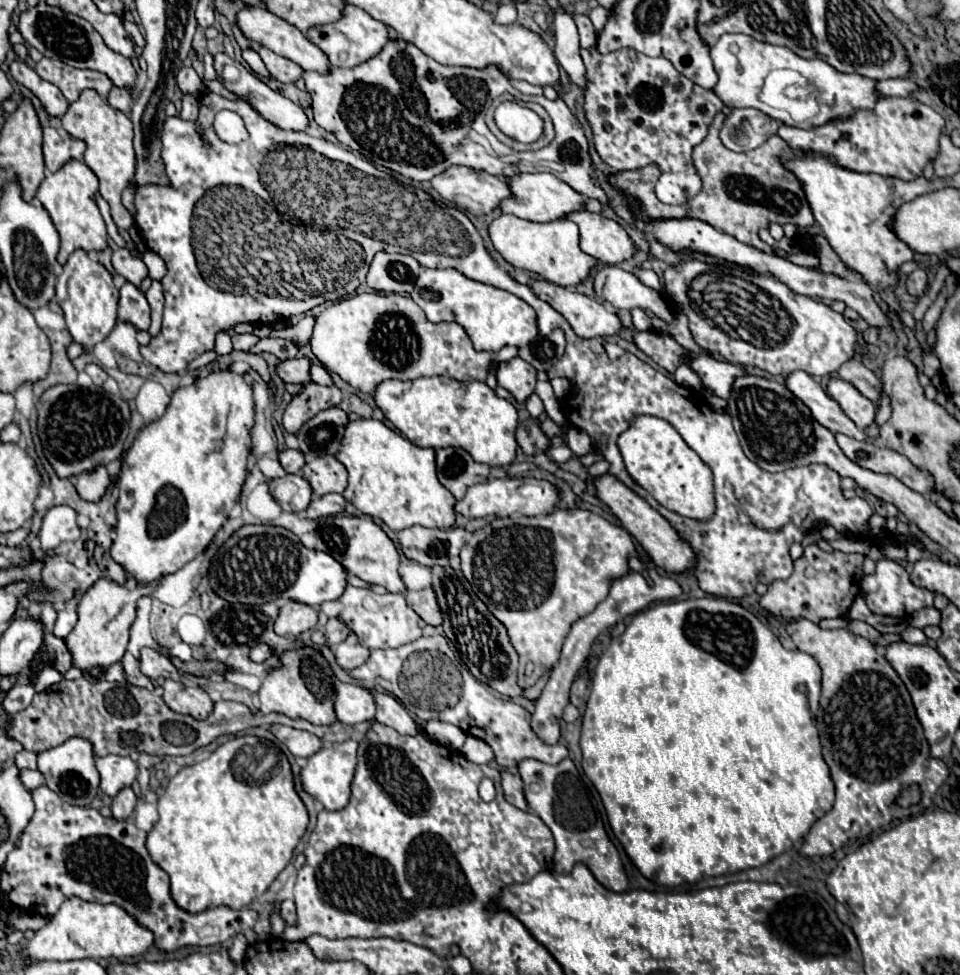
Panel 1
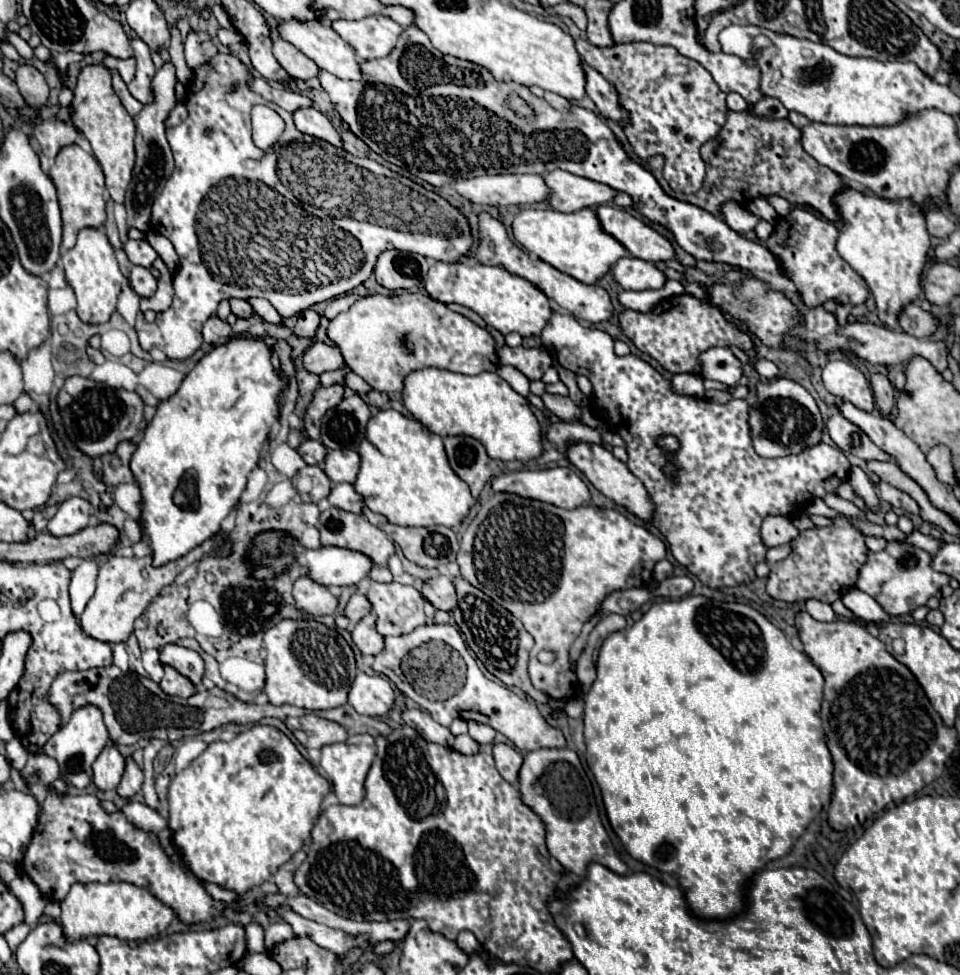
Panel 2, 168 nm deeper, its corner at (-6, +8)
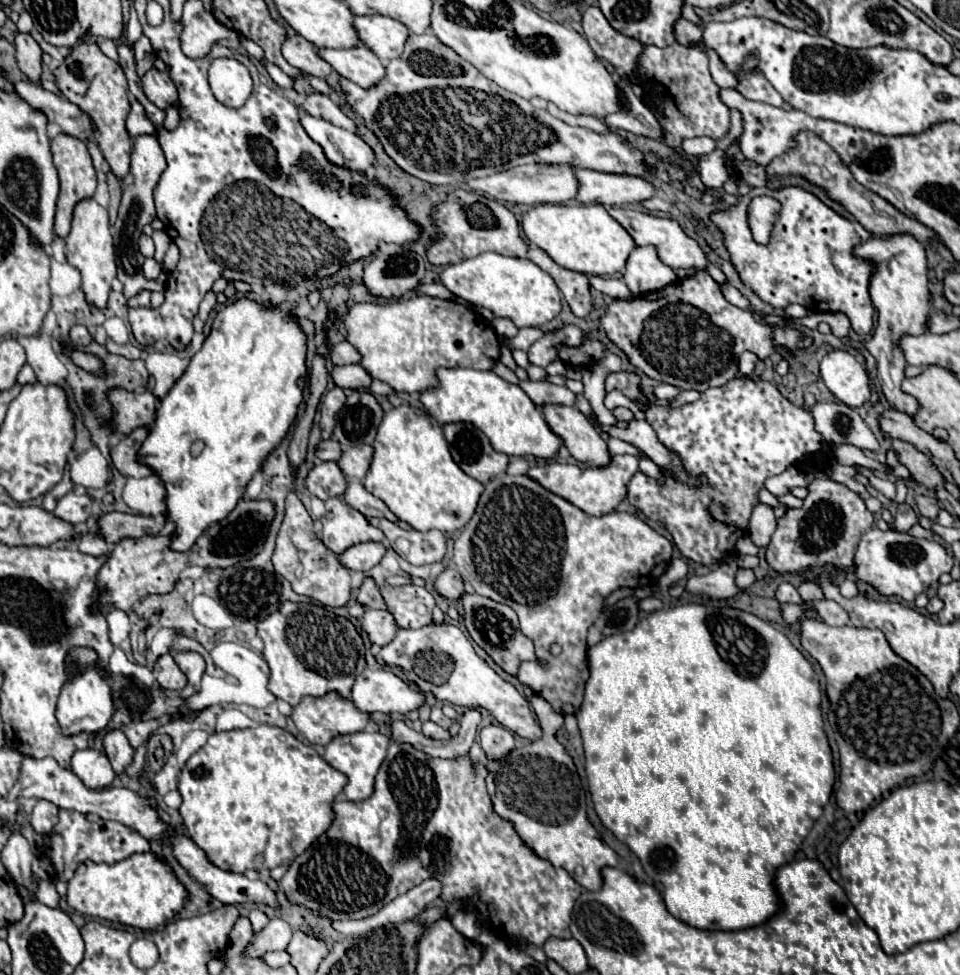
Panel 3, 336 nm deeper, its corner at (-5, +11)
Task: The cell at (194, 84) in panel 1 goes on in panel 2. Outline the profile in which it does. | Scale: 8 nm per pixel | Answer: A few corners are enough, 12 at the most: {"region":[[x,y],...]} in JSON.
{"region":[[192,33],[184,43],[188,69],[194,71],[216,55],[206,33]]}

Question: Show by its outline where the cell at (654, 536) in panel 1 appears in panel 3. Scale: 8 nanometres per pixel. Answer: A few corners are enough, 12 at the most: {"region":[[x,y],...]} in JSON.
{"region":[[543,404],[541,412],[573,458],[609,464],[605,440],[577,408]]}

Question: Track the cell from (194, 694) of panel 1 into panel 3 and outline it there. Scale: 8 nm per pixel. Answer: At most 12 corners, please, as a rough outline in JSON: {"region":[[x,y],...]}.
{"region":[[171,654],[157,658],[153,676],[163,688],[181,690],[187,684]]}

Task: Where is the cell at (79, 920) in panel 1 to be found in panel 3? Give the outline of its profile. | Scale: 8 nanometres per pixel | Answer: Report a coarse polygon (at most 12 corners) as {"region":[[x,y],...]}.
{"region":[[153,852],[77,866],[79,914],[155,930],[189,892]]}

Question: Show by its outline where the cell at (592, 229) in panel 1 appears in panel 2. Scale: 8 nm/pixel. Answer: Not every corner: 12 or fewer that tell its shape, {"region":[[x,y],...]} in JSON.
{"region":[[612,205],[596,207],[602,229],[644,261],[674,259],[652,227]]}

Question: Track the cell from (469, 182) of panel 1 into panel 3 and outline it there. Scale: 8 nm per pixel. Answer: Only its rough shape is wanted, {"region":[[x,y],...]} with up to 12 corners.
{"region":[[525,164],[469,180],[511,204],[565,204],[577,196],[571,164]]}

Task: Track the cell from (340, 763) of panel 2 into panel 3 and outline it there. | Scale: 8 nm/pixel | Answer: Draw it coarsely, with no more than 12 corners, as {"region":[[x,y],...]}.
{"region":[[381,732],[333,738],[323,758],[347,774],[345,796],[373,794],[375,774],[387,756]]}

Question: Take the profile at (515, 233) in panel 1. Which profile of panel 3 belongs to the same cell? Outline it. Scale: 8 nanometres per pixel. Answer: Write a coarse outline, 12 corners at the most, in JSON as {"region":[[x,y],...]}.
{"region":[[539,204],[529,242],[583,274],[623,272],[635,248],[601,204]]}

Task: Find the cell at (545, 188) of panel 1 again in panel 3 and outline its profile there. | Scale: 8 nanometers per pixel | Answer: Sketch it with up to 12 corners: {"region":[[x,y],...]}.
{"region":[[577,172],[583,204],[641,204],[657,188],[641,176]]}

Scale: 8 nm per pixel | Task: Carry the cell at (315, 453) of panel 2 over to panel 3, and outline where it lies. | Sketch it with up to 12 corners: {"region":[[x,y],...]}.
{"region":[[323,440],[317,446],[317,458],[339,460],[341,446],[337,440]]}

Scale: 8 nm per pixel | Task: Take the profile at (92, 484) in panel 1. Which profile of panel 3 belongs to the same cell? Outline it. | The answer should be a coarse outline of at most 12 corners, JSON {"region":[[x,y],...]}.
{"region":[[149,426],[133,430],[113,450],[111,458],[123,476],[143,478],[153,470],[137,460]]}

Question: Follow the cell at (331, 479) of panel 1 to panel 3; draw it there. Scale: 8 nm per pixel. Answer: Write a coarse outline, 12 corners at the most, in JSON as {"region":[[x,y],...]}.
{"region":[[369,444],[345,450],[337,464],[363,480],[373,458]]}

